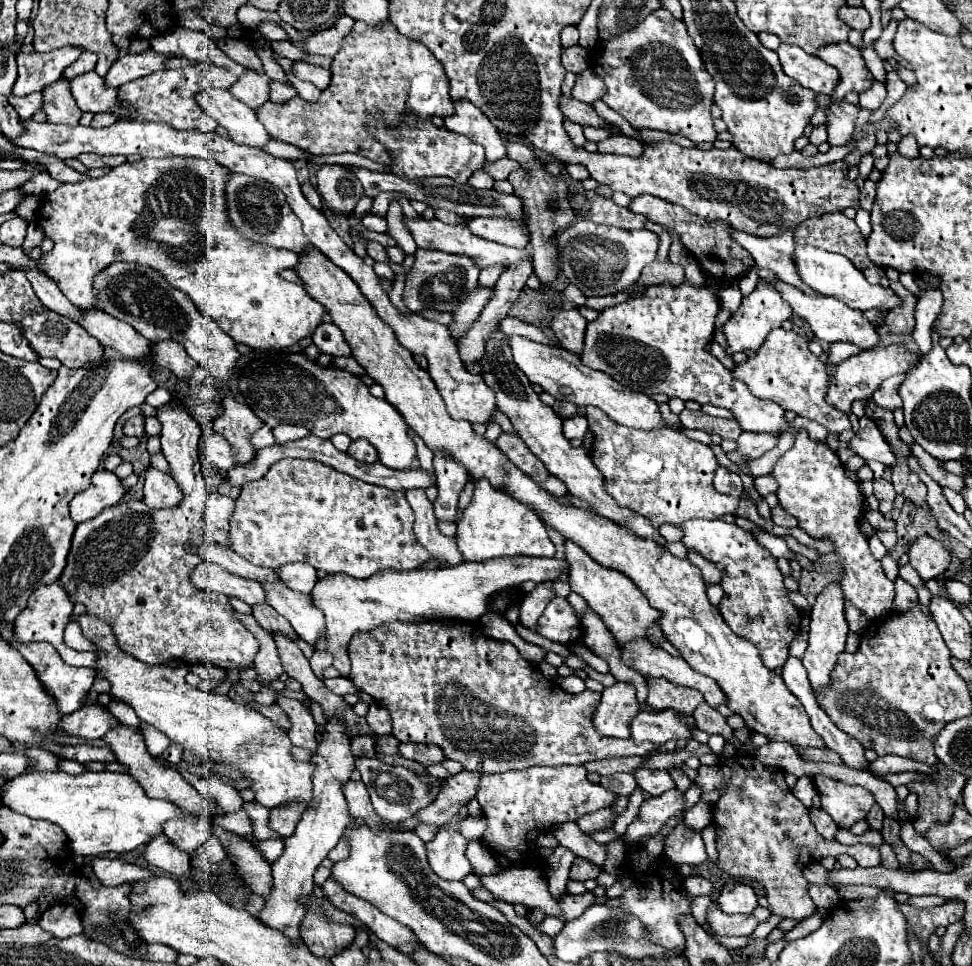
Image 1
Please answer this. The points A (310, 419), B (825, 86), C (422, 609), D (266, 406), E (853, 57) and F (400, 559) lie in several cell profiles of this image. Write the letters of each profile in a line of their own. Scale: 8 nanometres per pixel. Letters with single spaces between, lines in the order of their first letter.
A D
B
C
E
F

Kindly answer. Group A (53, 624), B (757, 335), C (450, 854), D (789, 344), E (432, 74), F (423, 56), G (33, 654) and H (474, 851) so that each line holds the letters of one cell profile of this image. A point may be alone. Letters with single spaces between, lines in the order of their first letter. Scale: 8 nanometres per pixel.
A
B
C
D
E F
G
H

